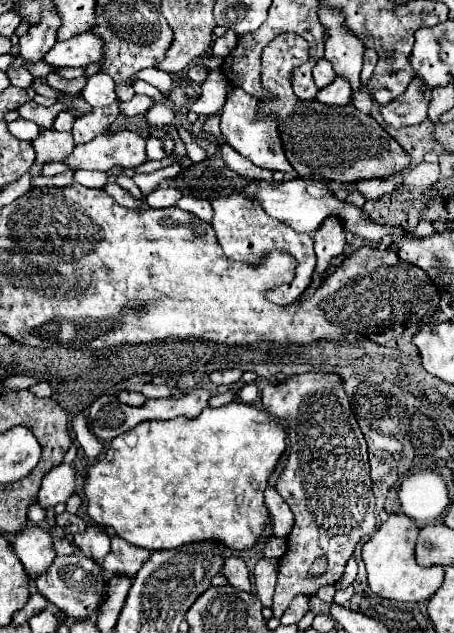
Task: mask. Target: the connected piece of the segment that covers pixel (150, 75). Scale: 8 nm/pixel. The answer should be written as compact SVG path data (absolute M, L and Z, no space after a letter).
M155 67L142 69L130 80L129 83L133 84L134 81L138 79L144 80L155 86L163 94L167 94L173 88L173 82L169 73Z

